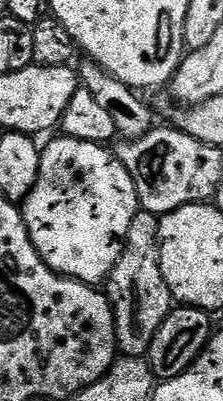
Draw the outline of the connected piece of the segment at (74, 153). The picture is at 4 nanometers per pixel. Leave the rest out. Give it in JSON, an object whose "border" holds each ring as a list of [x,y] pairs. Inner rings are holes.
{"border":[[[64,134],[58,137],[41,148],[41,173],[31,194],[23,201],[25,225],[35,250],[52,272],[97,286],[108,281],[111,270],[115,270],[125,249],[131,222],[137,217],[139,205],[135,182],[123,162],[119,162],[117,155],[106,145],[83,142]]]}

